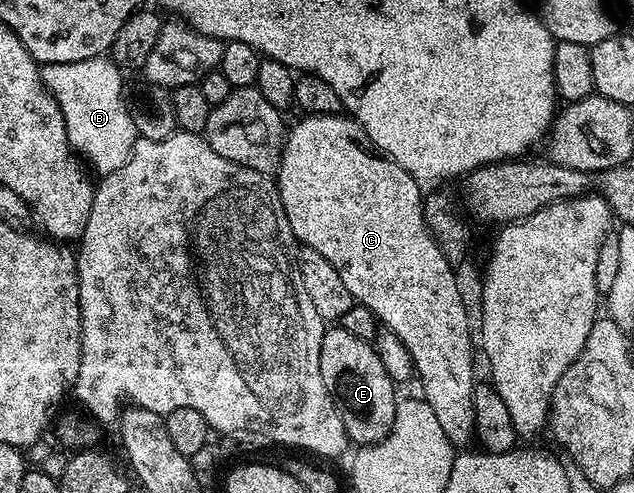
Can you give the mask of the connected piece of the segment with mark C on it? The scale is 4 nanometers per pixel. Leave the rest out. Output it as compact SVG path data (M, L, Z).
M303 114L302 120L295 127L291 126L286 133L286 144L282 147L282 159L278 162L276 172L276 186L280 200L280 211L284 216L284 223L290 226L290 231L299 239L302 247L310 247L340 273L340 281L348 285L348 293L353 299L362 303L380 320L389 330L394 331L400 337L400 341L408 349L408 353L414 362L417 382L422 382L421 398L425 399L428 405L432 405L432 413L440 420L440 429L444 429L444 437L455 449L466 449L475 442L474 433L474 359L470 356L470 315L466 312L466 303L462 300L462 291L458 288L458 279L454 276L455 268L444 257L442 248L438 246L438 240L430 232L430 225L426 217L424 206L424 194L420 188L419 180L406 172L403 167L396 165L385 155L372 149L372 144L366 138L366 134L358 126L355 119L345 114L336 115L308 115Z

